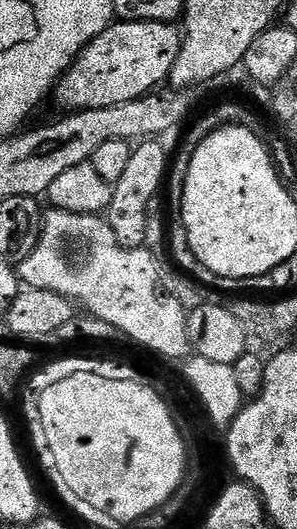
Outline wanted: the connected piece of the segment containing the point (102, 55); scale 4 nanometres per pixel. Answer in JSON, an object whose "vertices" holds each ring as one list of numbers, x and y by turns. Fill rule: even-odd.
{"vertices":[[124,20,111,23,99,36,92,38,87,48,74,59,71,68,59,78,52,89,52,100,66,108,62,110,100,110,104,106,120,106,149,96,169,81,183,35,183,29,174,22]]}

